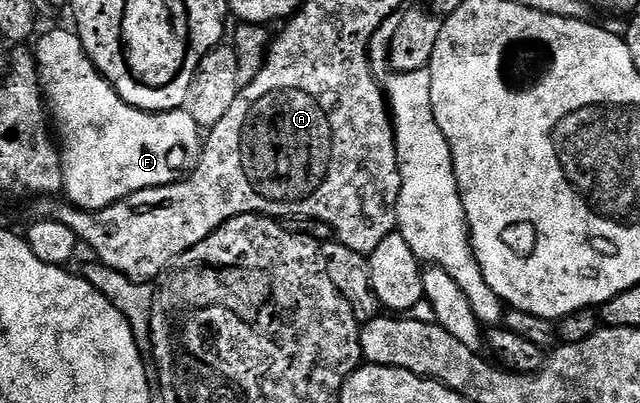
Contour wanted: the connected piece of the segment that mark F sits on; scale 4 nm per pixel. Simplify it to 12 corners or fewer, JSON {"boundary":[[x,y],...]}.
{"boundary":[[72,27],[36,37],[64,199],[98,212],[176,184],[184,110],[123,102]]}

